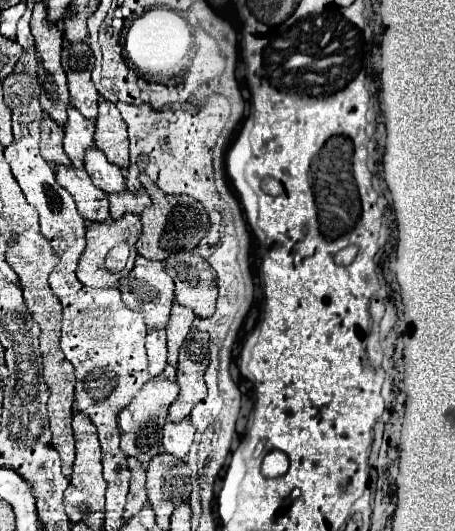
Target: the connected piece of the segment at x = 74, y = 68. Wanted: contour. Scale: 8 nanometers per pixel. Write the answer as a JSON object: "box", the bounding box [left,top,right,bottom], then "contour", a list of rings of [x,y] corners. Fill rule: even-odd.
{"box":[63,42,99,120],"contour":[[[85,42],[63,44],[63,70],[67,72],[71,106],[77,108],[85,118],[95,120],[99,108],[99,94],[91,82],[91,72],[95,58],[91,48]]]}

